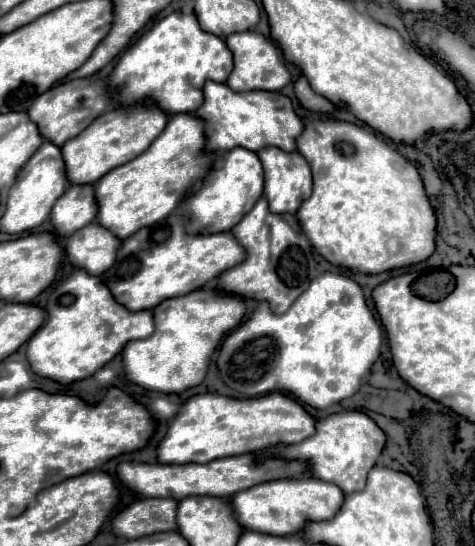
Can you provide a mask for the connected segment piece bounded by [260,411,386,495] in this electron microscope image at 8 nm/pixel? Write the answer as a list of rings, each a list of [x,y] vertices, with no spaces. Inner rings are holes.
[[[364,411],[334,413],[316,423],[316,433],[298,445],[280,445],[272,451],[264,451],[260,459],[284,457],[284,459],[306,459],[312,463],[312,475],[338,485],[346,495],[362,491],[366,487],[368,471],[376,465],[380,453],[386,447],[386,433],[376,421]]]

